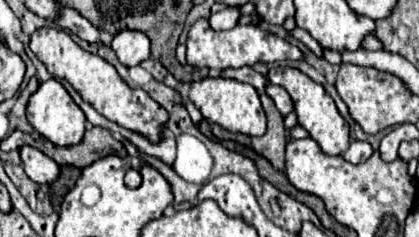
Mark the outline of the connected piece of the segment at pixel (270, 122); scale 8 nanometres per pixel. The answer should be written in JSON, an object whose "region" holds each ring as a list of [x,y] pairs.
{"region":[[[263,90],[259,92],[259,96],[261,96],[261,104],[267,114],[267,132],[261,138],[251,138],[245,134],[233,134],[225,130],[225,140],[251,146],[259,156],[265,156],[279,172],[283,172],[285,170],[285,146],[287,146],[283,116],[277,112],[273,100]]]}

